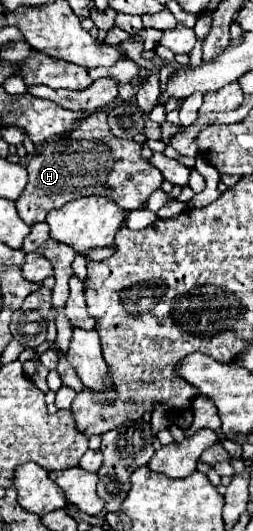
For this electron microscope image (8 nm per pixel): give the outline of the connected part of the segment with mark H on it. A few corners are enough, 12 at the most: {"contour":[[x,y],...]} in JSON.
{"contour":[[97,111],[29,163],[17,213],[103,195],[139,209],[163,175]]}

